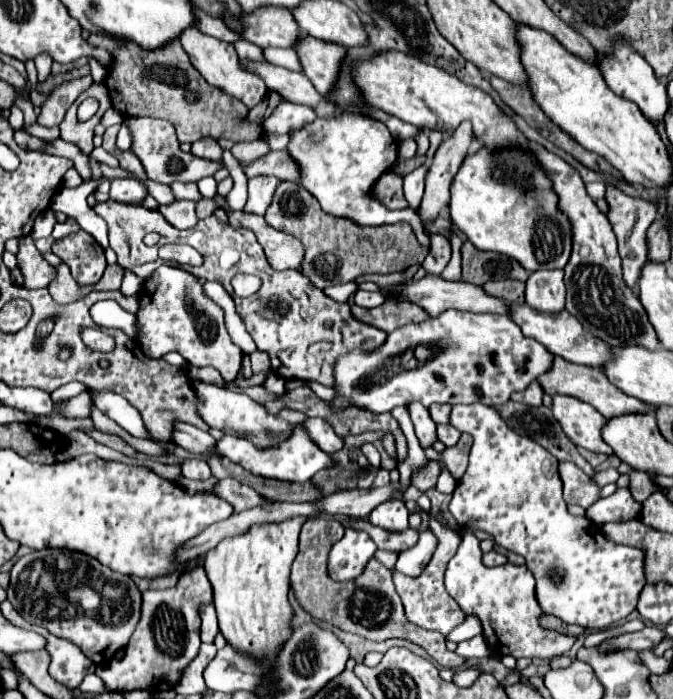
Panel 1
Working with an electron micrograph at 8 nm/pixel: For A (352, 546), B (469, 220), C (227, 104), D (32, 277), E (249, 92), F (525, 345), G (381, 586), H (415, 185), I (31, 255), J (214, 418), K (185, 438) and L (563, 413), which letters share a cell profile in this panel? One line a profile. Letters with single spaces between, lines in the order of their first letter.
A
B
C
D I
E
F
G
H
J
K
L

